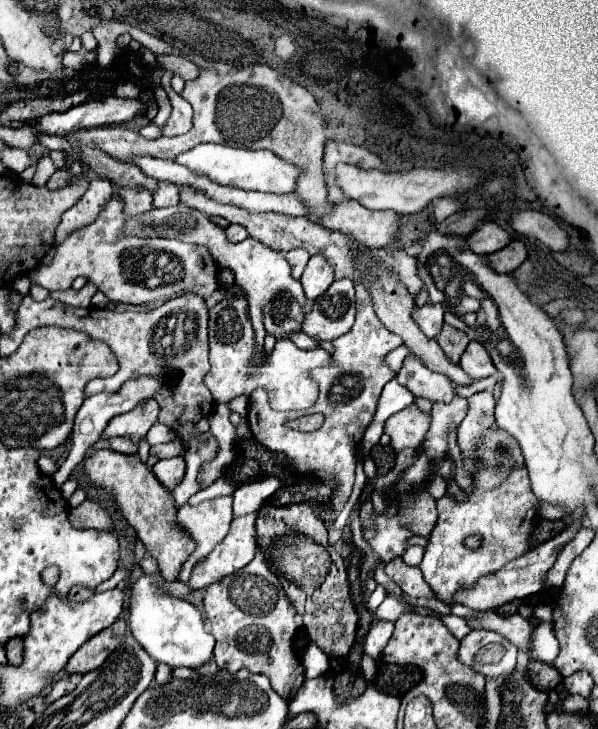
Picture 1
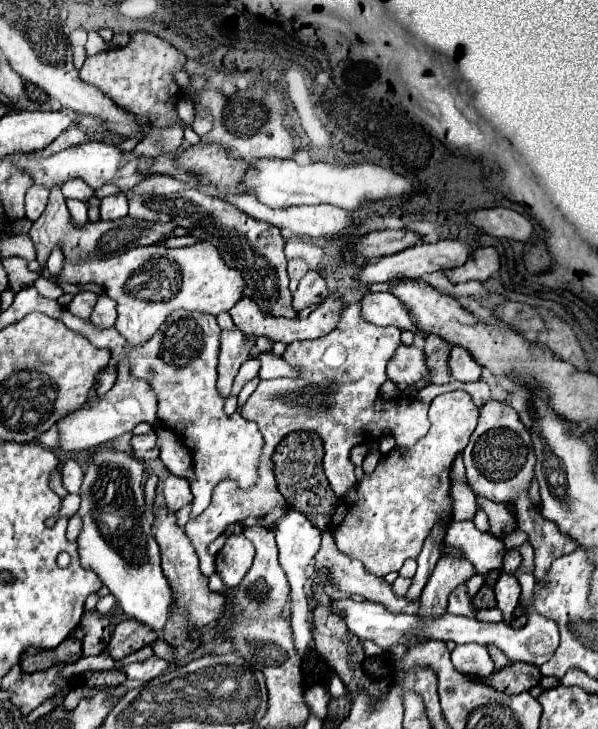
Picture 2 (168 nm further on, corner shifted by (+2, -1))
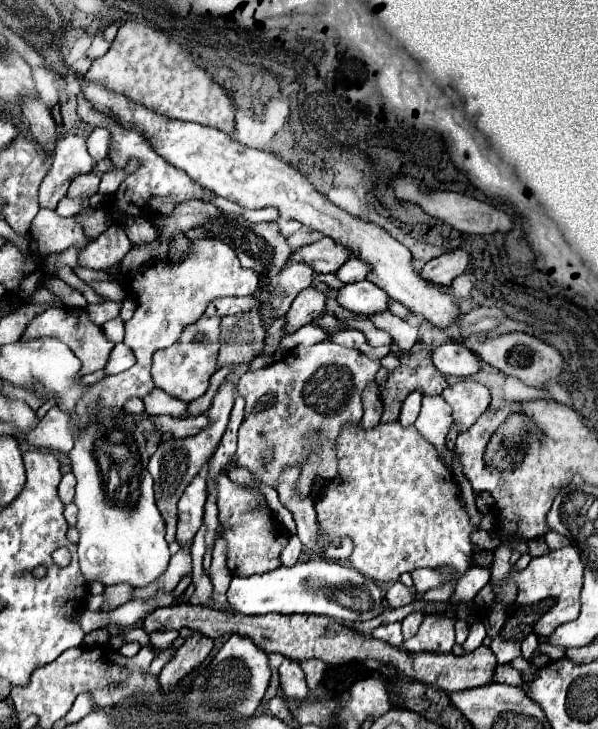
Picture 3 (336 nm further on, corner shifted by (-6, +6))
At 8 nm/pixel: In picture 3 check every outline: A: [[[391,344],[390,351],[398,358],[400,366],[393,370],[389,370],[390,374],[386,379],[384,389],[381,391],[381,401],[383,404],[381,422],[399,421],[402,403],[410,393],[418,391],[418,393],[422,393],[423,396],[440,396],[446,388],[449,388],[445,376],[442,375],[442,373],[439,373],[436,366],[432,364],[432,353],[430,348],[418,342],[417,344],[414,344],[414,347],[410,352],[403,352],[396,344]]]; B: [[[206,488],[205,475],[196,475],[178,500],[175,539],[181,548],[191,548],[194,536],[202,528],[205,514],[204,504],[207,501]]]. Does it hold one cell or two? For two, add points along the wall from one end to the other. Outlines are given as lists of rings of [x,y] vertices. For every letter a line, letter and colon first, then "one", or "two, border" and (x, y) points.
A: one
B: one

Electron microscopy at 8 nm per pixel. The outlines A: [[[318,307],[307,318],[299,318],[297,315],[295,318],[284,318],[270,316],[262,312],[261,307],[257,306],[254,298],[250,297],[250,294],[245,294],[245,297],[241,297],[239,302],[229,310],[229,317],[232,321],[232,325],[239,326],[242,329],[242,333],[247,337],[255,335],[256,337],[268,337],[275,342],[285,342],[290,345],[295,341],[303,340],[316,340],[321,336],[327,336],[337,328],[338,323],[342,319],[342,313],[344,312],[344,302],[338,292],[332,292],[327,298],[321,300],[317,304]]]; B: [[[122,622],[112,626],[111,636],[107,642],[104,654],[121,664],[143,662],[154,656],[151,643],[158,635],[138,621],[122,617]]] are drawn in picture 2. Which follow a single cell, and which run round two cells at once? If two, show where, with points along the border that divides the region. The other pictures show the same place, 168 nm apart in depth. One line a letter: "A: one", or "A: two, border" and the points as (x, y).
A: one
B: two, border (150, 644), (147, 643), (119, 660)

